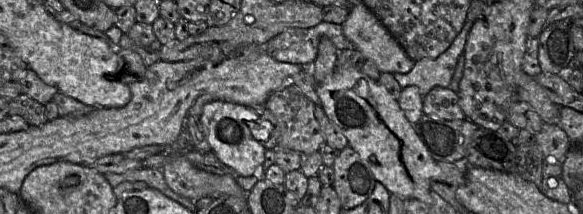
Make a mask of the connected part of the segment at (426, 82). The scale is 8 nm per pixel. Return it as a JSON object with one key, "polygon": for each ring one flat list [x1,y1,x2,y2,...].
{"polygon":[[466,20,454,42,435,59,415,62,408,73,392,73,402,88,417,86,424,97,436,86,449,88,459,57,464,53,472,22]]}

